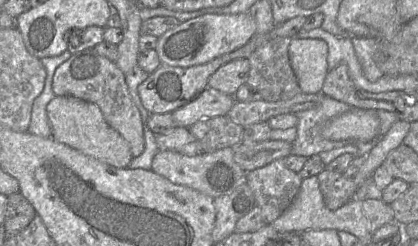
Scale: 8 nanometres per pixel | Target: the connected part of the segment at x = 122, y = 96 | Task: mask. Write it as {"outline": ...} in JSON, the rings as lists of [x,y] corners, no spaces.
{"outline":[[[93,48],[78,51],[58,66],[53,76],[52,89],[55,96],[73,96],[95,103],[106,122],[127,141],[133,158],[143,153],[144,135],[140,112],[130,97],[125,74],[115,62],[101,56]]]}

